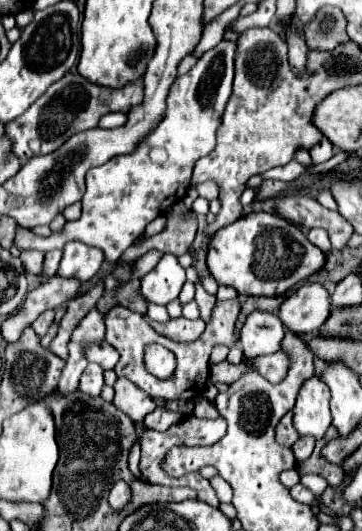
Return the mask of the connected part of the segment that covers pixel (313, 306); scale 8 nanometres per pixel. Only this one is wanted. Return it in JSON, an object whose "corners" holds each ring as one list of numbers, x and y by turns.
{"corners":[[305,283,291,293,279,307,277,317,295,335,317,331,331,315,329,293,319,283]]}

